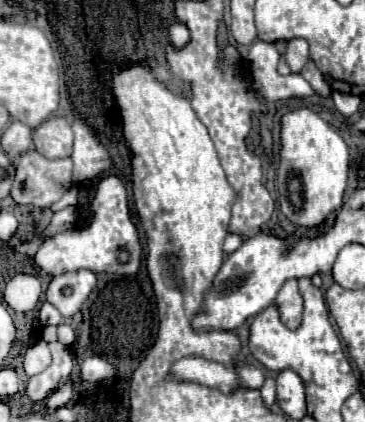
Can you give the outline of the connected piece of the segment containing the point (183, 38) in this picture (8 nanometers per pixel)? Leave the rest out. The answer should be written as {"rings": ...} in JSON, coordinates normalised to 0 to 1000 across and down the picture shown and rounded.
{"rings":[[[468,50],[468,59],[458,64],[458,97],[474,111],[496,116],[496,111],[507,111],[518,102],[518,92],[523,92],[518,88],[518,69],[501,55],[490,55],[490,50]]]}

